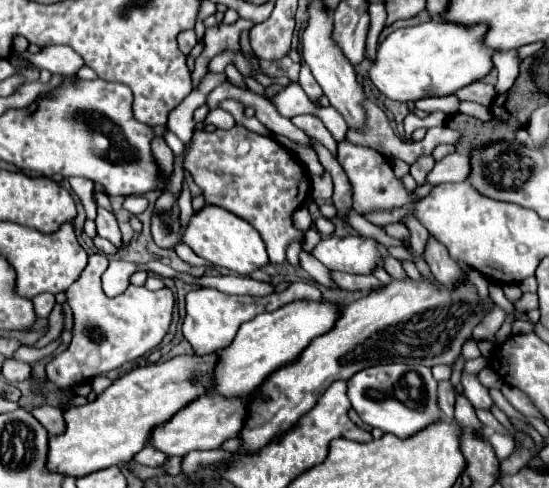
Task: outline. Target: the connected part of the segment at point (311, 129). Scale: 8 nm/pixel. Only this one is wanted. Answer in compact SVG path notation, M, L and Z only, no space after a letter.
M296 116L296 118L292 118L292 122L298 128L302 128L308 136L314 136L316 140L320 140L332 152L332 156L336 156L334 154L336 152L336 140L332 138L332 134L326 130L326 126L316 116Z

